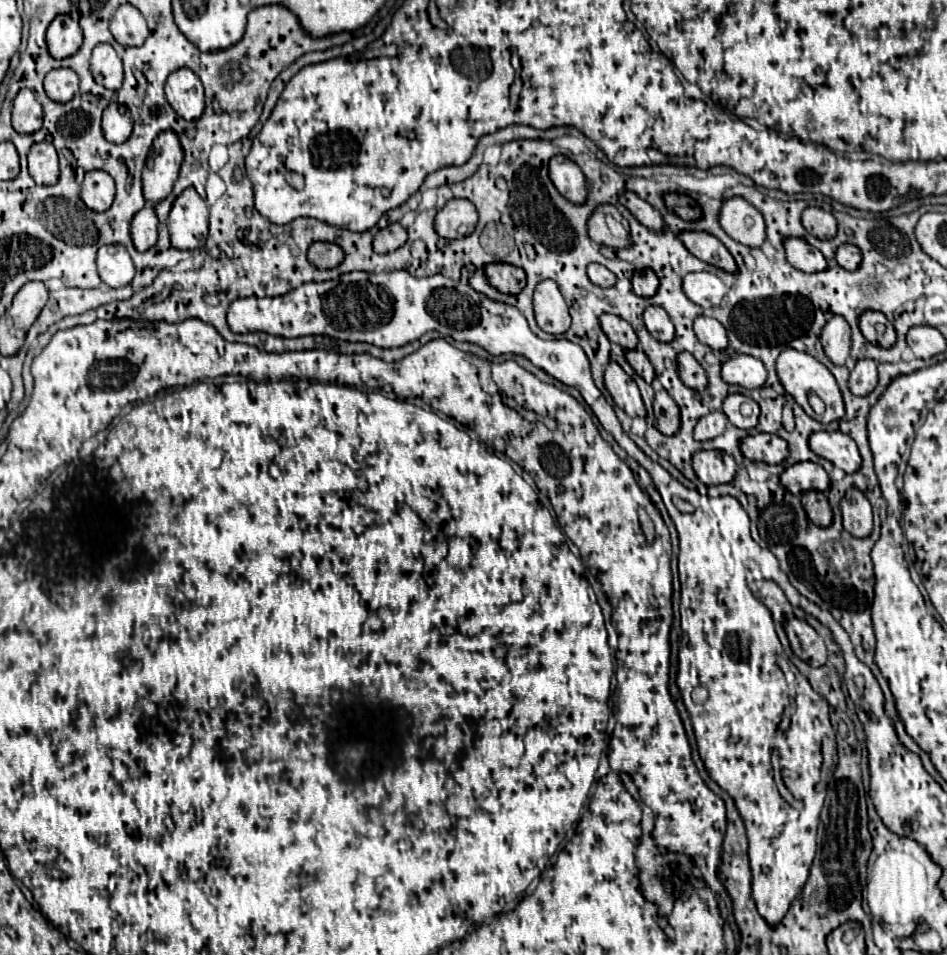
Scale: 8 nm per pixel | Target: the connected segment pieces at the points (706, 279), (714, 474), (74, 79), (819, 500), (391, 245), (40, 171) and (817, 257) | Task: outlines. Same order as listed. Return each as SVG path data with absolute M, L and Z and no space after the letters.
M690 272L682 278L682 290L694 304L702 308L720 306L726 296L726 284L712 272Z
M700 450L692 456L692 468L704 484L726 484L736 474L732 456L720 450Z
M70 68L50 70L44 78L44 90L54 102L68 102L78 92L78 76Z
M810 490L802 494L802 506L808 514L808 518L816 524L816 526L830 526L832 522L832 510L828 506L828 498L824 492L818 490Z
M392 222L386 228L378 230L378 234L374 236L374 242L372 244L374 244L374 252L388 254L388 252L398 250L406 240L408 240L406 230L398 222Z
M50 142L32 144L28 152L28 170L36 184L56 184L58 182L58 154Z
M786 238L784 252L786 252L786 260L802 272L820 272L826 268L826 260L822 252L810 246L802 238Z

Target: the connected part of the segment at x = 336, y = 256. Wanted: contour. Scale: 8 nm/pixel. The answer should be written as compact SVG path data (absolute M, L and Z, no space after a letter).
M314 242L308 250L308 260L320 270L328 270L328 268L336 268L338 264L342 264L344 252L338 244Z

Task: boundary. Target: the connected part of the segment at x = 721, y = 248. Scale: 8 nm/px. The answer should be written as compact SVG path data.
M678 232L678 240L700 260L716 266L716 268L722 268L726 272L736 272L736 262L732 258L732 254L726 250L726 246L710 236L708 232Z

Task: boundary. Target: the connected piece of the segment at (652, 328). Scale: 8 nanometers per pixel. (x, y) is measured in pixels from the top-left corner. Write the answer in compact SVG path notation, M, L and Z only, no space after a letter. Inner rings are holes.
M648 306L644 312L644 324L646 324L648 332L660 342L670 342L674 338L674 324L668 318L664 308Z

